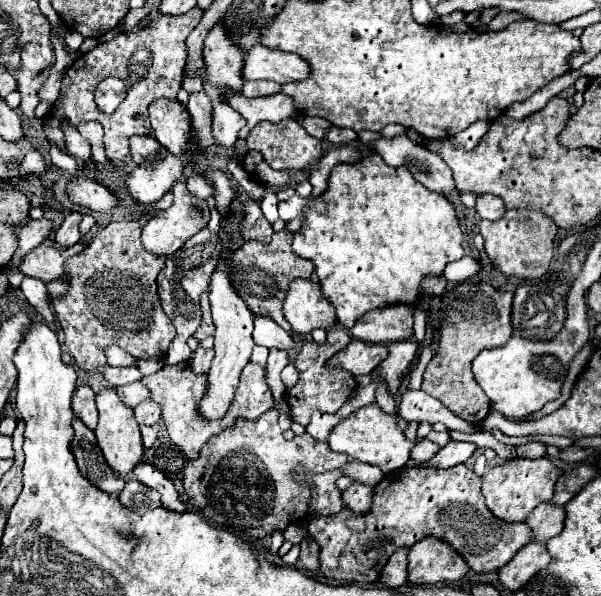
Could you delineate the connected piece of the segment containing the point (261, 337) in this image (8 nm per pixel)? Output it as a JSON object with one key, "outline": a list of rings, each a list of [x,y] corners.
{"outline":[[[266,316],[254,318],[254,342],[266,348],[280,348],[280,350],[292,350],[296,346],[294,338],[286,334],[274,320],[268,320]]]}

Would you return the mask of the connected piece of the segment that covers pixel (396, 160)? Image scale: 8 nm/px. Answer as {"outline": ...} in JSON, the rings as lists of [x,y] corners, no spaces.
{"outline":[[[406,134],[396,136],[392,140],[380,138],[374,142],[374,150],[386,160],[386,164],[408,168],[414,178],[432,192],[448,196],[456,190],[452,172],[444,164],[444,160],[422,144],[412,142]]]}

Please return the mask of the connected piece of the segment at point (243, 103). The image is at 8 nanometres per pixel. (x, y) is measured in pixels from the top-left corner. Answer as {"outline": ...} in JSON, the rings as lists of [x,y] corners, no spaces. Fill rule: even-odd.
{"outline":[[[228,92],[226,96],[228,96],[232,108],[236,108],[236,112],[240,112],[246,118],[246,126],[240,130],[239,139],[245,140],[250,130],[262,120],[280,122],[286,118],[298,116],[296,106],[292,104],[290,96],[284,96],[282,92],[268,96],[268,98],[252,98],[252,100],[242,94],[236,94],[236,92]]]}

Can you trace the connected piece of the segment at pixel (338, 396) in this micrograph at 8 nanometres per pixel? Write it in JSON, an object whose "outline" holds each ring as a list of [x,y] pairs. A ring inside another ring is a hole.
{"outline":[[[332,328],[332,330],[328,330],[328,340],[324,346],[316,346],[314,342],[304,344],[304,348],[300,350],[300,354],[296,356],[296,362],[294,362],[294,366],[300,372],[300,380],[294,388],[286,390],[286,402],[290,404],[290,414],[292,414],[294,422],[300,422],[302,426],[306,426],[310,422],[310,416],[314,410],[336,414],[344,406],[344,402],[352,396],[354,388],[358,386],[354,376],[350,376],[350,372],[346,372],[346,370],[328,370],[326,368],[328,358],[332,358],[338,350],[342,350],[350,340],[352,338],[346,330]]]}

